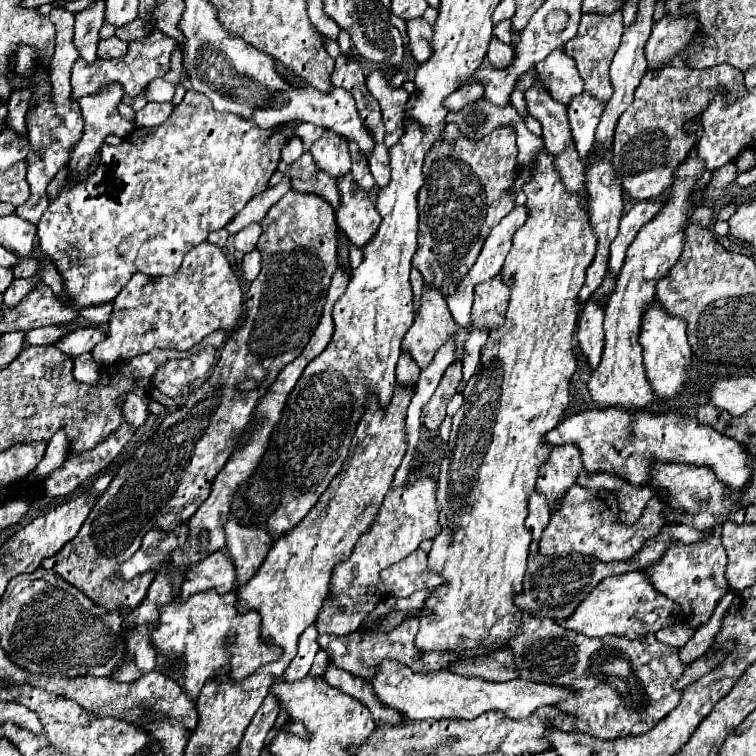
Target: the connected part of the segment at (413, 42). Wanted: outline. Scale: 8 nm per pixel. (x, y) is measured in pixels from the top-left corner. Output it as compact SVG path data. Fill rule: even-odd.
M425 19L407 21L407 33L409 33L409 47L415 57L415 61L423 63L433 55L433 47L429 47L429 35L433 35L433 27Z

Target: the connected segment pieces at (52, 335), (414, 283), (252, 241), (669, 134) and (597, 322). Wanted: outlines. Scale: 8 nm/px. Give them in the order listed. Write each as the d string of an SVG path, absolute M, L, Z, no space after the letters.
M51 325L51 327L43 327L43 329L33 329L25 333L25 341L29 345L51 345L55 343L59 337L63 337L69 329L63 325Z
M411 269L411 287L413 287L413 311L417 313L417 305L421 301L421 293L423 293L423 279L417 269Z
M245 227L245 229L241 229L235 235L235 241L233 241L235 243L235 249L239 249L243 253L255 249L259 235L261 235L261 227Z
M727 63L709 69L691 67L663 67L647 71L641 79L635 101L619 117L613 141L613 169L621 179L623 191L637 201L657 199L675 179L677 167L687 159L695 147L695 135L685 129L687 121L697 121L705 107L709 107L713 95L723 93L725 103L745 91L743 73Z
M587 301L577 323L577 341L589 371L595 371L603 351L603 309L597 303Z

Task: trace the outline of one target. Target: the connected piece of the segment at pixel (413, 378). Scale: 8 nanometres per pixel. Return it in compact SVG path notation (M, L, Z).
M403 351L397 361L397 383L413 389L417 385L419 373L421 373L421 369L417 367L417 363L413 363L413 359L409 359L409 355L405 355L405 351Z

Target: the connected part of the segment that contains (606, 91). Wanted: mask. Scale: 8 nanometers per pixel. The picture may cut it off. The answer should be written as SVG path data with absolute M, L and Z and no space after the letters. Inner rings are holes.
M621 9L611 13L611 15L599 15L599 13L583 13L581 15L581 23L579 23L579 31L575 35L575 39L571 39L565 45L565 53L569 57L575 59L579 75L585 81L585 91L589 95L593 95L597 101L601 103L609 103L611 95L613 95L613 85L609 83L609 65L611 59L619 47L621 35L623 35L623 25L621 25Z

